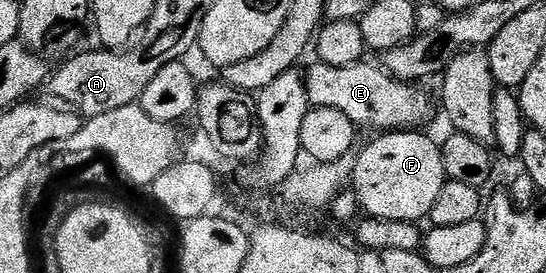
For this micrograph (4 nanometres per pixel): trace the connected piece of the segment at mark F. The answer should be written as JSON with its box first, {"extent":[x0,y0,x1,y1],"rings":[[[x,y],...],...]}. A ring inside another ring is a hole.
{"extent":[351,132,447,223],"rings":[[[425,132],[378,133],[377,139],[367,143],[361,155],[356,155],[351,188],[359,196],[361,209],[368,217],[420,223],[428,219],[431,208],[435,208],[435,199],[443,192],[447,180],[443,156],[440,145],[421,133]]]}

